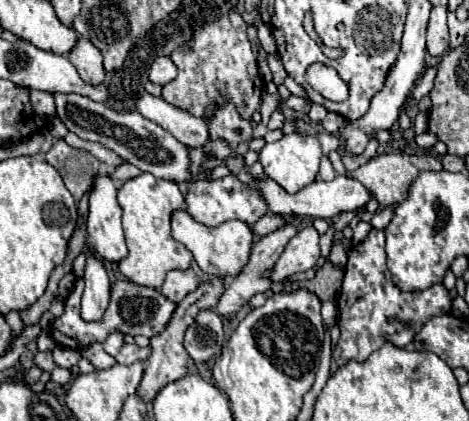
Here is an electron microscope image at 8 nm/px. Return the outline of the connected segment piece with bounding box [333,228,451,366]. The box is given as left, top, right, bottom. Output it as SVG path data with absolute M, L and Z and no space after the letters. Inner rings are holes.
M373 228L365 240L361 240L349 252L345 278L337 296L337 308L337 326L341 330L341 338L333 348L333 358L341 366L349 360L365 360L371 352L381 348L385 340L405 348L427 320L451 310L451 296L443 284L433 284L425 290L413 292L397 288L391 280L391 272L387 270L385 232Z

